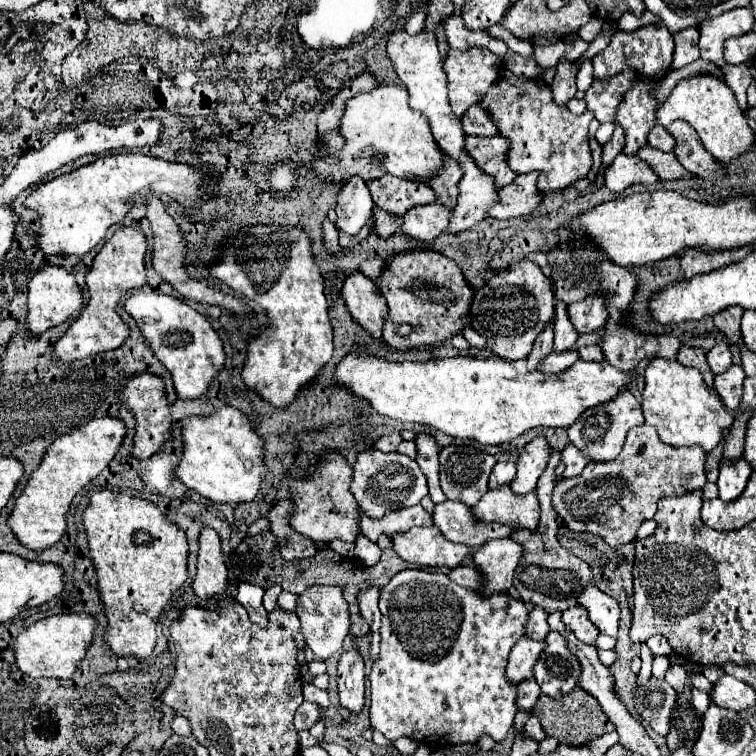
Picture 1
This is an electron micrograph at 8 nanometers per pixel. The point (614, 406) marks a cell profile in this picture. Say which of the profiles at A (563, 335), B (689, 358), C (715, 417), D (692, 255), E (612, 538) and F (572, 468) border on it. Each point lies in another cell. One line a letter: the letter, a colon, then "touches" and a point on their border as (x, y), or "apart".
A: apart
B: apart
C: touches (642, 413)
D: apart
E: touches (621, 447)
F: touches (580, 451)

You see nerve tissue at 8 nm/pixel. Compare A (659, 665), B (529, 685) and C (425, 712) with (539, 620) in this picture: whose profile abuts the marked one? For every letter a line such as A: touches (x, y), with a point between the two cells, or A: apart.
A: apart
B: apart
C: touches (525, 623)

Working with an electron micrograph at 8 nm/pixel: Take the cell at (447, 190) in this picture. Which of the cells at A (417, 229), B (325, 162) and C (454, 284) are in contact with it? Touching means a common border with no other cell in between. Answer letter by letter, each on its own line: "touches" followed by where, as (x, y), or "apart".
A: touches (443, 205)
B: touches (436, 170)
C: apart

